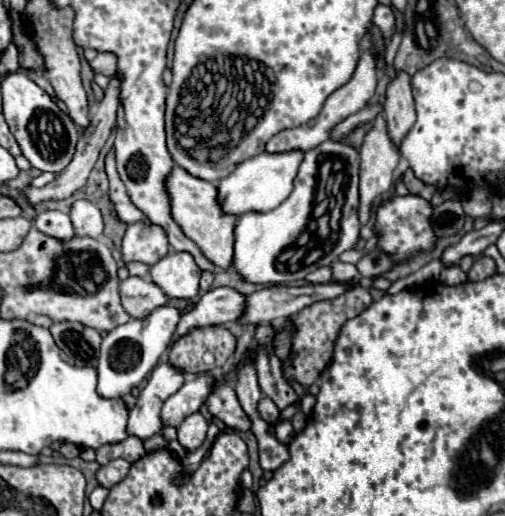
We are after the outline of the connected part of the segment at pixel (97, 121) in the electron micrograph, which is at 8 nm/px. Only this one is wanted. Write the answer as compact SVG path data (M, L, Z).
M115 72L115 74L111 76L111 80L109 80L109 86L107 86L107 90L105 90L105 98L103 98L101 104L99 104L99 110L91 116L91 126L89 126L85 132L81 132L81 140L79 140L79 144L77 144L77 152L75 152L71 164L65 168L65 172L61 172L53 182L49 182L49 184L43 186L43 188L27 186L27 188L21 190L21 196L23 196L29 204L35 206L35 204L41 204L41 202L51 202L51 200L57 202L57 200L65 200L65 198L73 196L79 188L83 188L83 186L87 184L87 176L89 176L93 164L97 162L97 156L99 156L101 148L105 146L105 140L109 138L111 130L113 130L115 124L117 124L119 94L121 94L121 76Z

